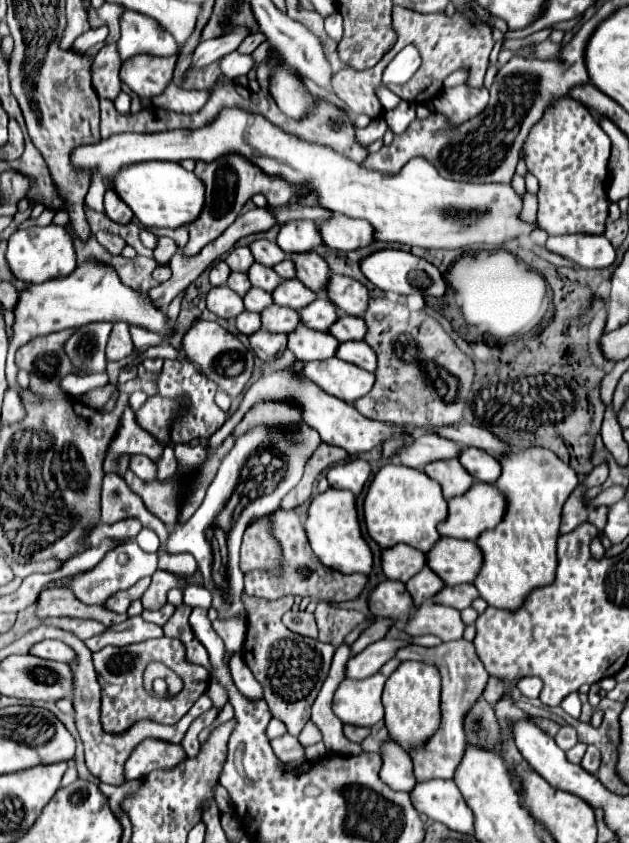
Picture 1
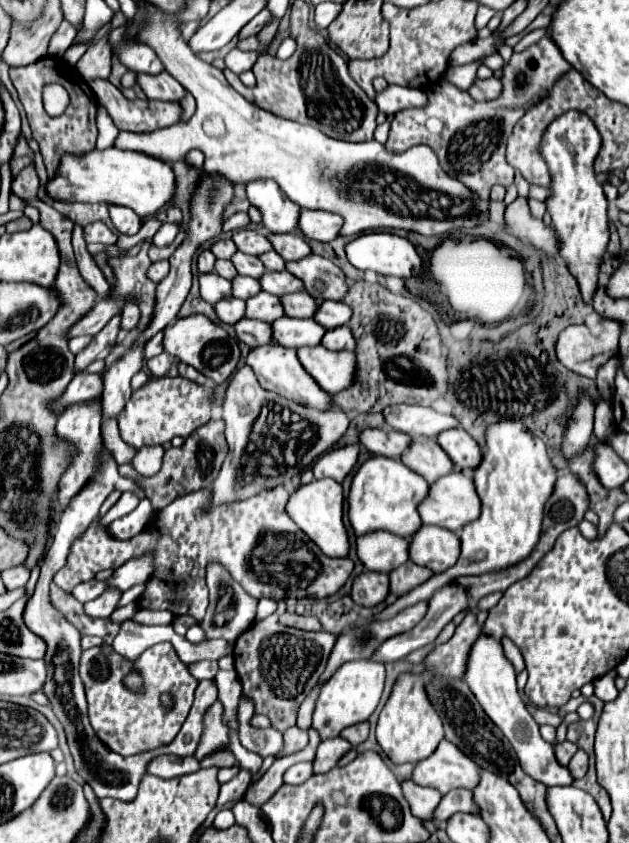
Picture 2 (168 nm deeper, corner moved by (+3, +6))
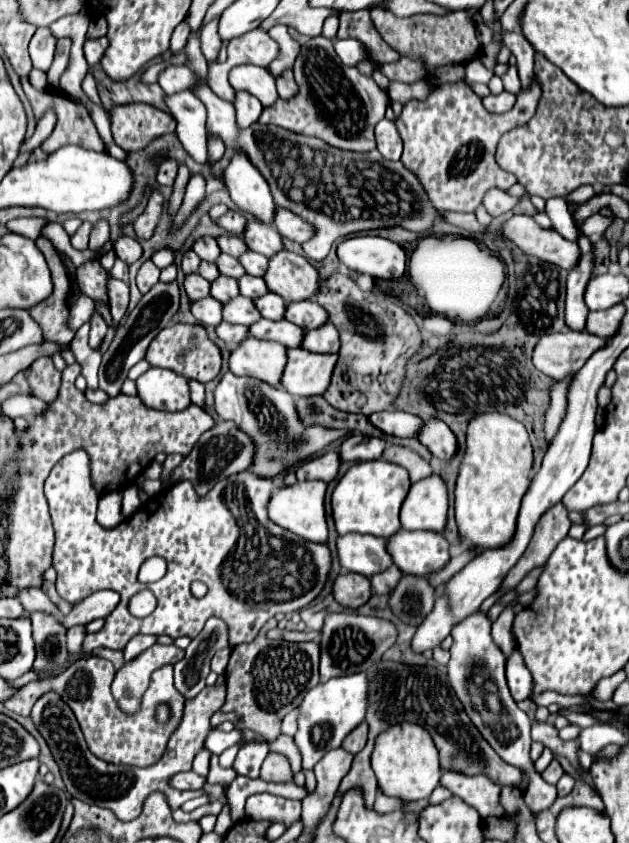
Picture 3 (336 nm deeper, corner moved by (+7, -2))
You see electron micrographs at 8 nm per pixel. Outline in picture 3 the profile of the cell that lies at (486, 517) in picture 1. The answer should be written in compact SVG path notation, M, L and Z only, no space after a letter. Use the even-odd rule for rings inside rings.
M430 475L412 483L402 509L400 523L408 531L436 531L442 533L446 527L448 493L446 483L438 475Z

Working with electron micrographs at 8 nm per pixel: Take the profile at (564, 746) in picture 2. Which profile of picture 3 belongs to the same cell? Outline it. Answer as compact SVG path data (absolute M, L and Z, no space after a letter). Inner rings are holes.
M554 759L554 761L548 765L548 769L542 773L542 779L544 779L546 783L550 783L550 785L556 785L562 775L564 775L564 771L562 771L560 763Z

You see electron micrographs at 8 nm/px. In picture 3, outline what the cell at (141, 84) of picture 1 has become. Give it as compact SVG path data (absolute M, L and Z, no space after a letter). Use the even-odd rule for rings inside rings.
M180 91L176 95L168 95L166 103L170 107L172 117L176 119L176 135L182 147L190 153L190 157L204 165L206 163L206 107L192 91Z

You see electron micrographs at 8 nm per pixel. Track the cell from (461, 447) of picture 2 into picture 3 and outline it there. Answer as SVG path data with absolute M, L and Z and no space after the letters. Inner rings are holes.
M430 417L424 421L416 437L436 459L452 459L456 453L456 437L452 437L452 431L440 419Z

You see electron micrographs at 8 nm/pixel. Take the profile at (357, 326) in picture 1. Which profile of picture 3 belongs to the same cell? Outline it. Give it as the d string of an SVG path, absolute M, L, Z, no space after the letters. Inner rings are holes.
M304 299L304 301L286 303L284 319L304 329L316 329L328 321L328 315L316 301Z

